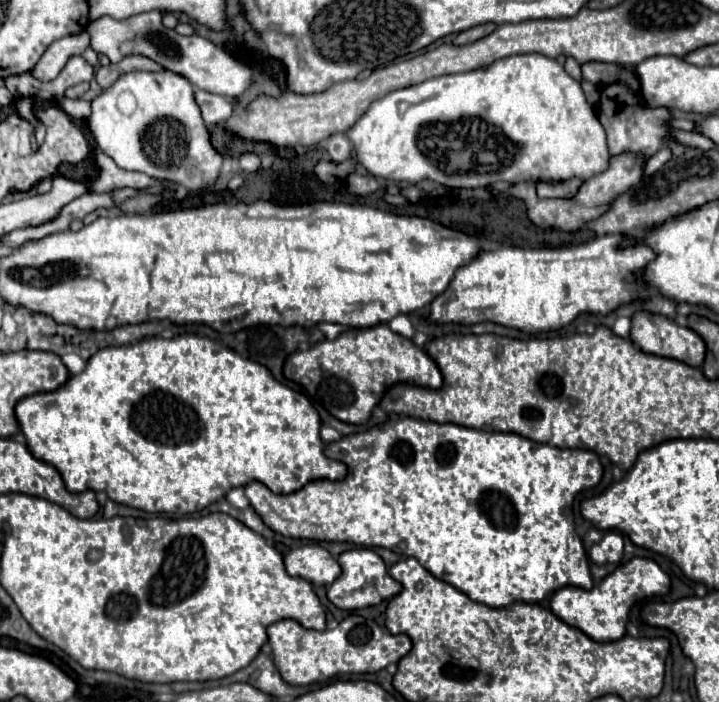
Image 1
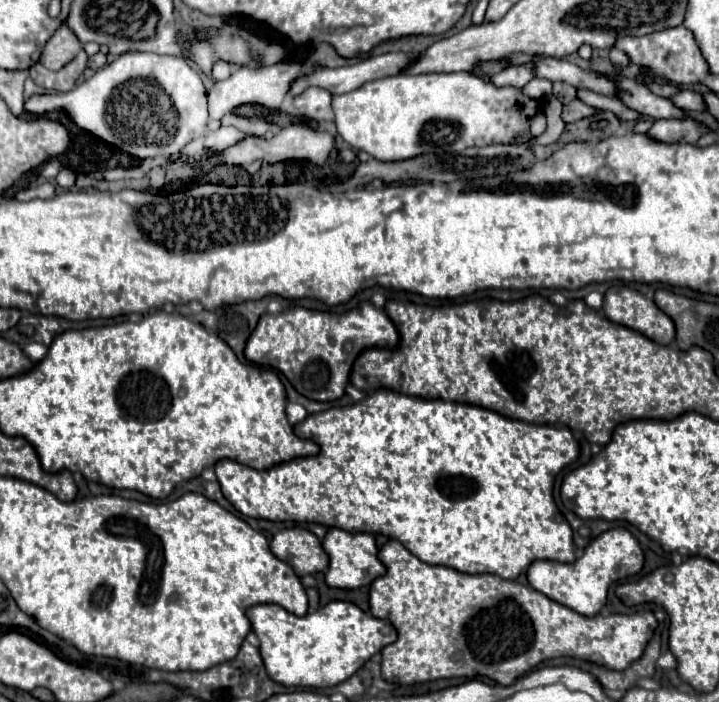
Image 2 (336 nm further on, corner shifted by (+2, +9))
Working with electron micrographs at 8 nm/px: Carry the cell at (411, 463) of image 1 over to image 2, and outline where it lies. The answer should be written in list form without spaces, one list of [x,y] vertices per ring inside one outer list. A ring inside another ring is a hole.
[[[379,389],[361,403],[329,409],[323,413],[309,415],[303,423],[295,425],[295,433],[303,433],[305,439],[315,441],[321,447],[321,453],[315,457],[299,457],[289,463],[275,465],[267,471],[257,471],[247,465],[241,465],[231,459],[221,459],[215,465],[215,473],[219,479],[219,485],[223,489],[223,495],[233,503],[233,507],[247,515],[247,517],[261,517],[269,521],[295,521],[295,523],[319,523],[325,527],[339,527],[351,533],[373,529],[375,533],[381,533],[385,537],[401,541],[415,557],[429,565],[445,565],[451,569],[457,569],[461,573],[491,573],[501,579],[517,579],[521,573],[529,569],[529,565],[537,559],[549,559],[549,561],[561,561],[561,563],[573,563],[575,551],[573,551],[573,529],[571,525],[559,515],[559,509],[553,501],[553,483],[555,475],[561,473],[563,467],[573,463],[579,457],[579,445],[575,443],[571,431],[561,425],[531,425],[525,421],[513,421],[507,419],[495,411],[481,409],[475,405],[461,405],[451,401],[425,401],[419,397],[409,397],[397,391]]]

